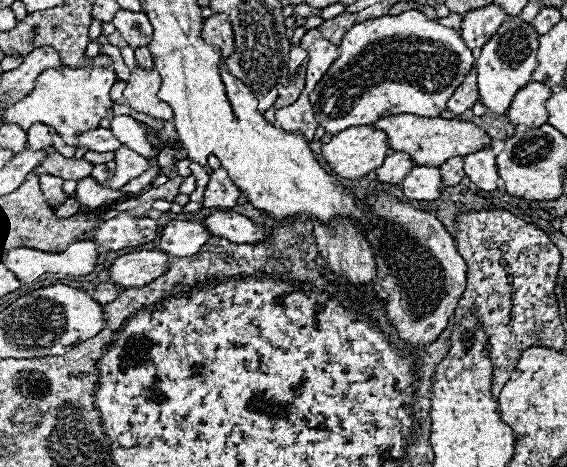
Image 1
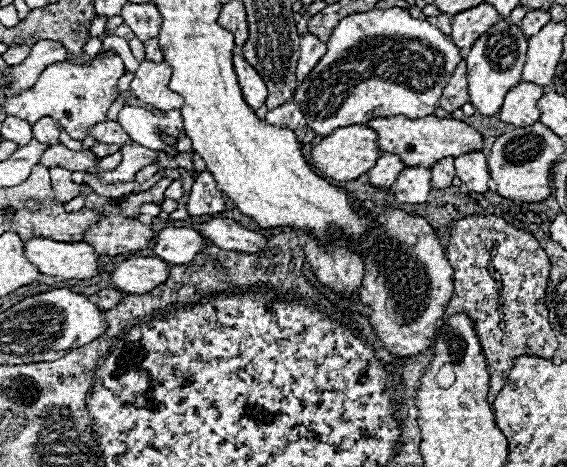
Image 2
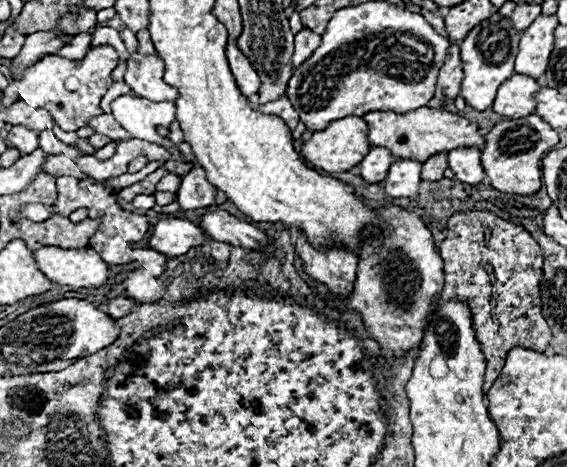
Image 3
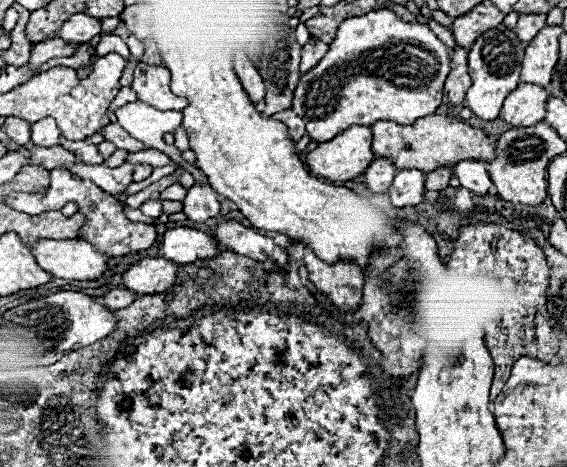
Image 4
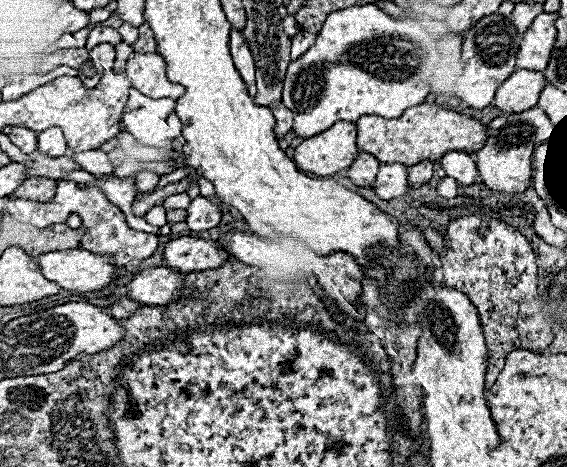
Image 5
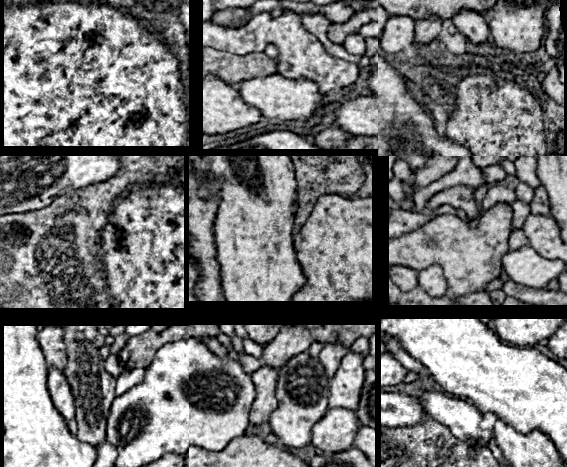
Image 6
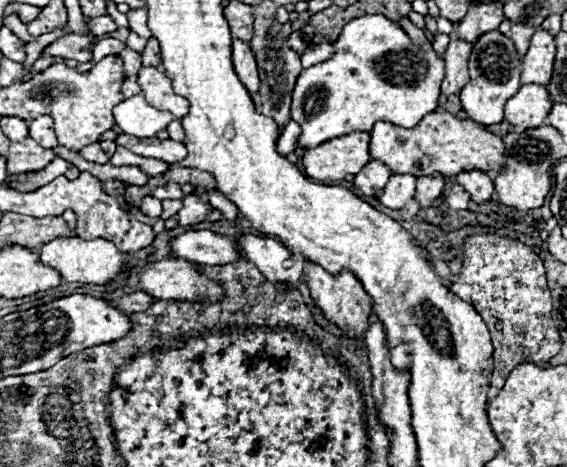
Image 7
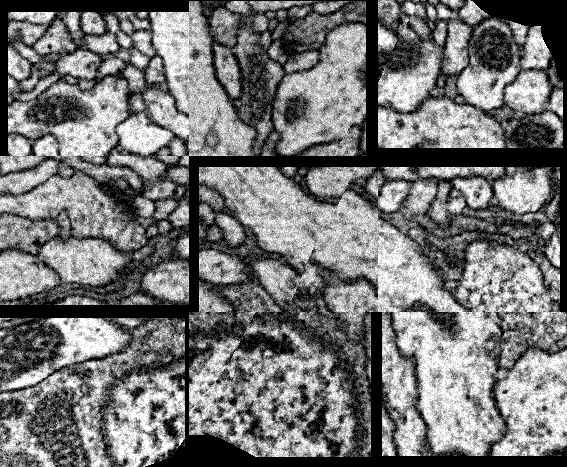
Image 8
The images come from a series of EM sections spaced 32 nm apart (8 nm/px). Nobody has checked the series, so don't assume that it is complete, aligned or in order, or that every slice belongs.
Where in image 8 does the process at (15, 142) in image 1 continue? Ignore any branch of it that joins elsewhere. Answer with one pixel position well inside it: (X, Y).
(19, 148)

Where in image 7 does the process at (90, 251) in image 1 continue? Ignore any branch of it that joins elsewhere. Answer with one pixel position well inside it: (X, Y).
(91, 262)

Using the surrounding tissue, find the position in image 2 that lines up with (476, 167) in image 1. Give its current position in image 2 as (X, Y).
(467, 167)

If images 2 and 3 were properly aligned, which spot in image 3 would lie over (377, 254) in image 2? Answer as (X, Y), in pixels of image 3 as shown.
(370, 246)

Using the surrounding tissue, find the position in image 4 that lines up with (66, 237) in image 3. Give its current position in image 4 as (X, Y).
(59, 229)

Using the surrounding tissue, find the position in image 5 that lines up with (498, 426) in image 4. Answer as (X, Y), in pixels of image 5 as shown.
(494, 416)

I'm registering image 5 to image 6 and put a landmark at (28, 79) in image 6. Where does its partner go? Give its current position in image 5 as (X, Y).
(220, 412)

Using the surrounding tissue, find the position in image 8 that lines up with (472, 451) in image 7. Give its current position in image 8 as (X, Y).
(480, 433)

